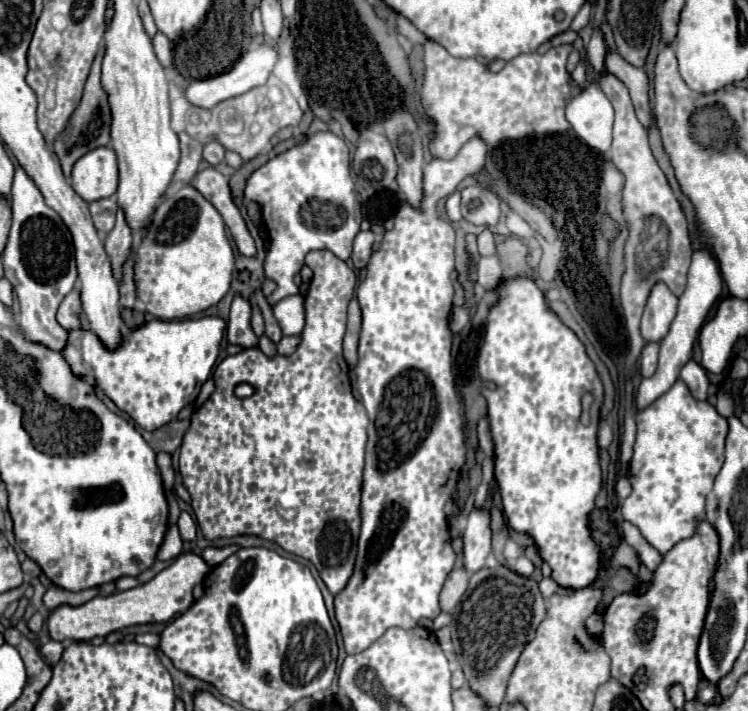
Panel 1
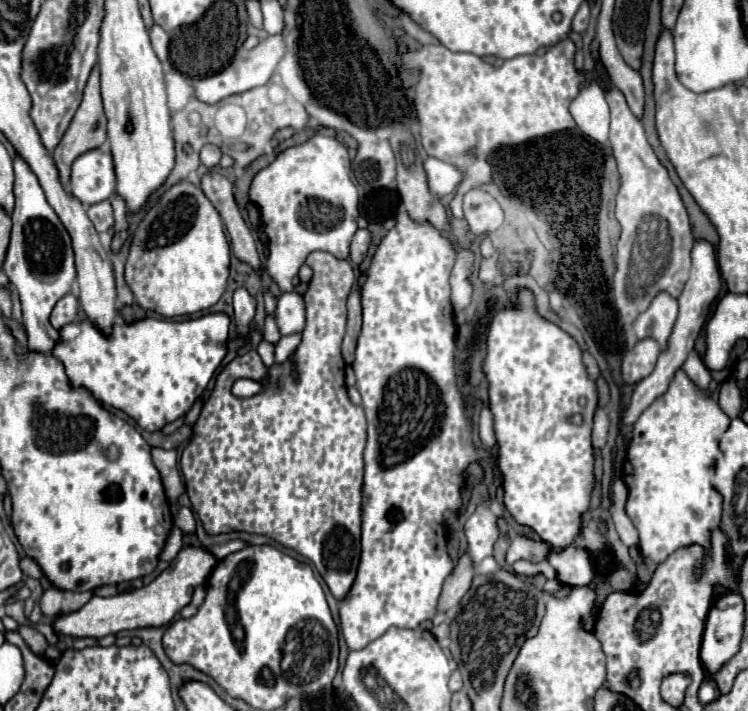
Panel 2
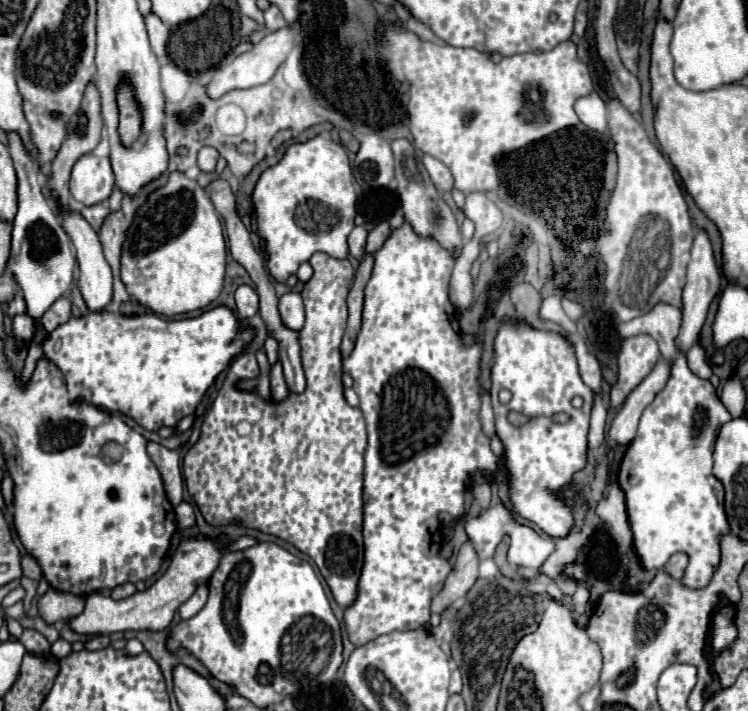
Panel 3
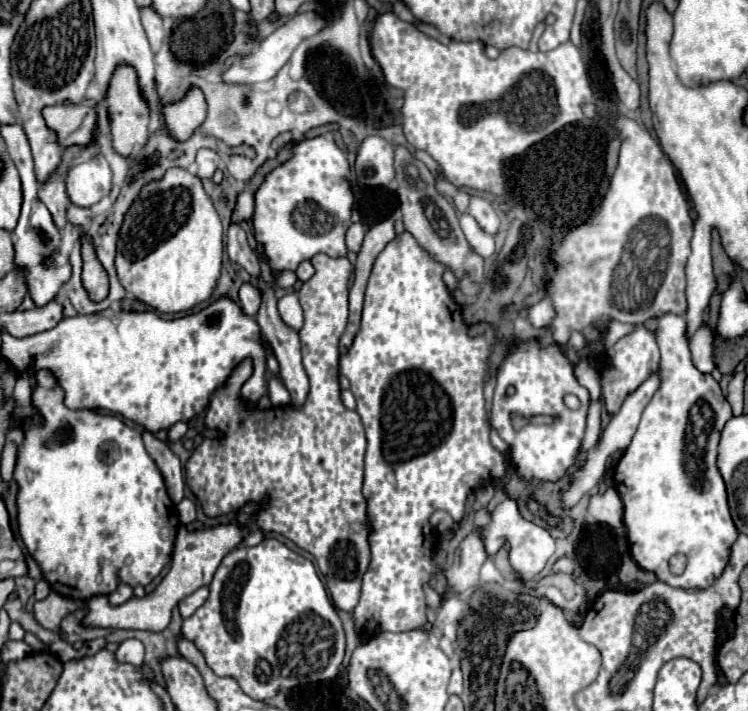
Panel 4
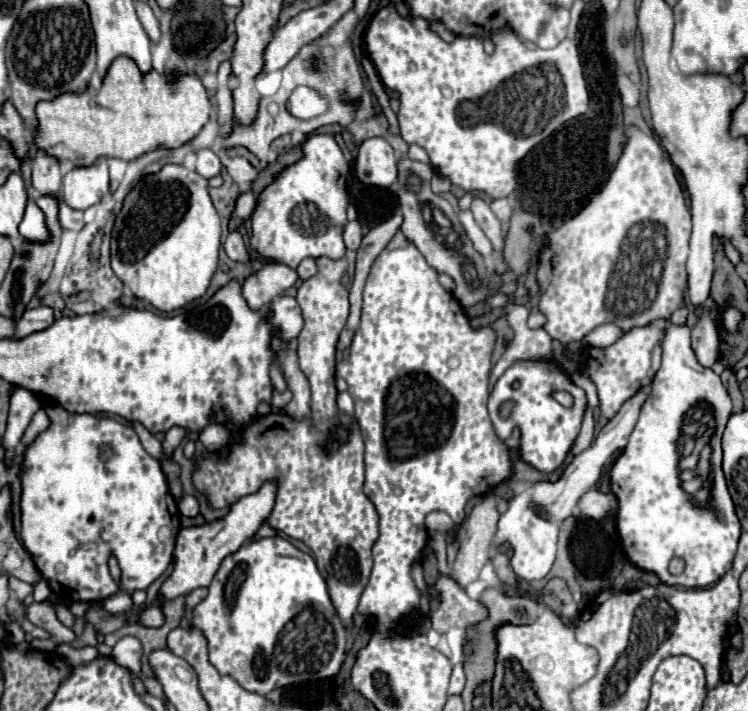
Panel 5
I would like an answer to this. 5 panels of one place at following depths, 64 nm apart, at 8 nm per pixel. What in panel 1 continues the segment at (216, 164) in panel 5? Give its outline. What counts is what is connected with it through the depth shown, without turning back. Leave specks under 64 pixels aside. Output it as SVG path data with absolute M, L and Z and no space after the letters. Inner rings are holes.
M210 142L210 144L204 146L202 158L204 158L208 164L216 166L216 164L220 164L220 162L224 160L224 148L222 148L218 142Z

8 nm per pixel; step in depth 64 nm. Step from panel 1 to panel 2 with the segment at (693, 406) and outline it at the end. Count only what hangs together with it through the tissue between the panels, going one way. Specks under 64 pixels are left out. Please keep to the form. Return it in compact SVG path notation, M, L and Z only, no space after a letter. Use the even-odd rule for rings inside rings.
M680 368L668 390L636 420L622 468L628 488L626 514L640 536L640 552L648 566L664 562L678 548L692 544L710 550L710 536L722 522L722 496L712 486L718 440L730 418L720 404L696 386Z

